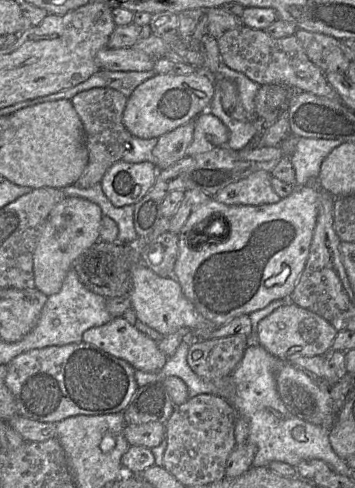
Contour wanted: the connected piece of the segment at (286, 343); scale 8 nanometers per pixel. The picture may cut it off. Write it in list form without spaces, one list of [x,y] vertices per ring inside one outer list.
[[[291,301],[263,318],[257,330],[260,345],[281,360],[324,355],[332,349],[337,333],[325,318]]]

